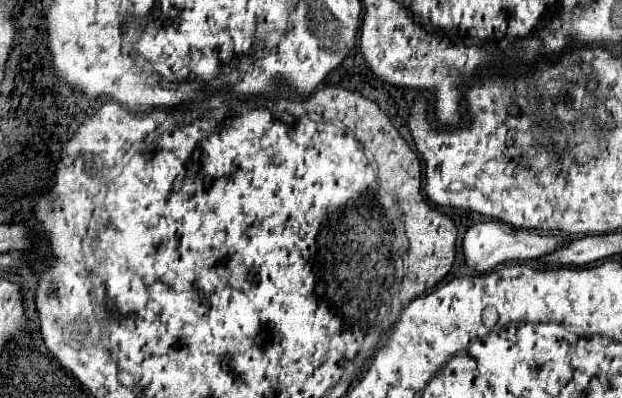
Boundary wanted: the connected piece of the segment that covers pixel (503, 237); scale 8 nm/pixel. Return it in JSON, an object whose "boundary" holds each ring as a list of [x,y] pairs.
{"boundary":[[[490,220],[490,222],[474,224],[466,230],[464,240],[462,240],[462,254],[464,254],[466,266],[474,268],[476,272],[490,272],[496,266],[506,264],[506,262],[524,262],[524,260],[540,258],[566,242],[568,240],[564,240],[556,234],[542,234],[536,230],[520,230],[520,228],[512,228],[504,222]]]}

